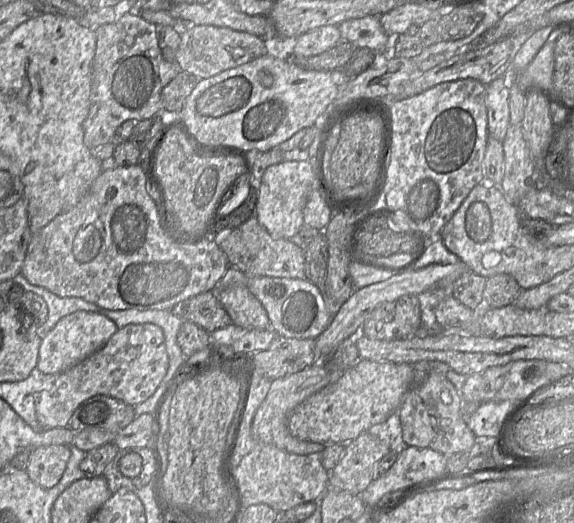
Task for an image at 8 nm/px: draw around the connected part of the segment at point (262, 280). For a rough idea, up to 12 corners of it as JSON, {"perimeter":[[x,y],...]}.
{"perimeter":[[230,266],[217,291],[245,285],[276,336],[315,340],[333,318],[307,279]]}

